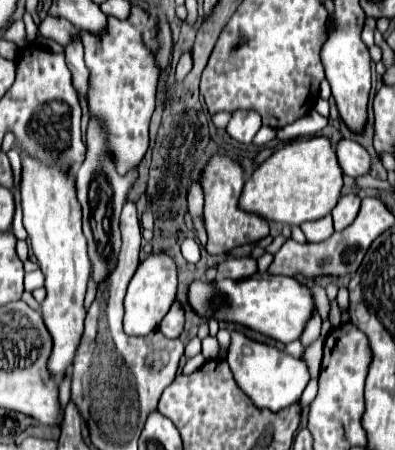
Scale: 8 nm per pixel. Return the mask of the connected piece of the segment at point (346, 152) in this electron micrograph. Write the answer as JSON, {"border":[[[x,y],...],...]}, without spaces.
{"border":[[[342,139],[336,145],[336,155],[338,155],[338,163],[340,163],[344,175],[348,175],[348,177],[358,179],[370,171],[370,165],[372,165],[370,153],[356,141]]]}

